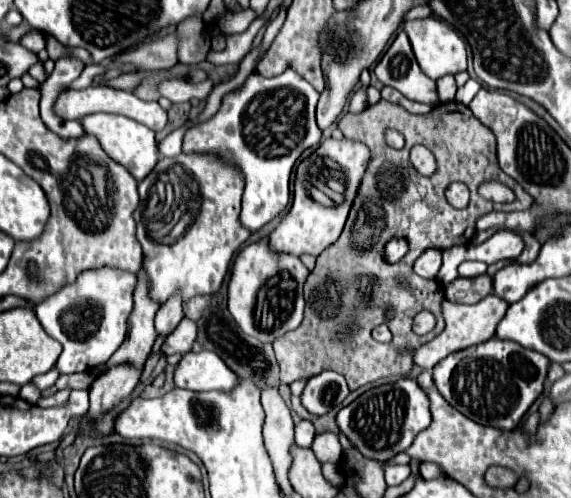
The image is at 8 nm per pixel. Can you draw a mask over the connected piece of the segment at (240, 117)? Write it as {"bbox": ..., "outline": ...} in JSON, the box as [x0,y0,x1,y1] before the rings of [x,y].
{"bbox":[184,69,320,231],"outline":[[[292,69],[266,79],[252,73],[244,87],[224,95],[214,117],[188,129],[184,153],[218,153],[240,167],[246,177],[240,221],[246,229],[258,231],[272,221],[290,201],[290,173],[296,159],[308,147],[320,143],[320,129],[314,119],[318,93]]]}

